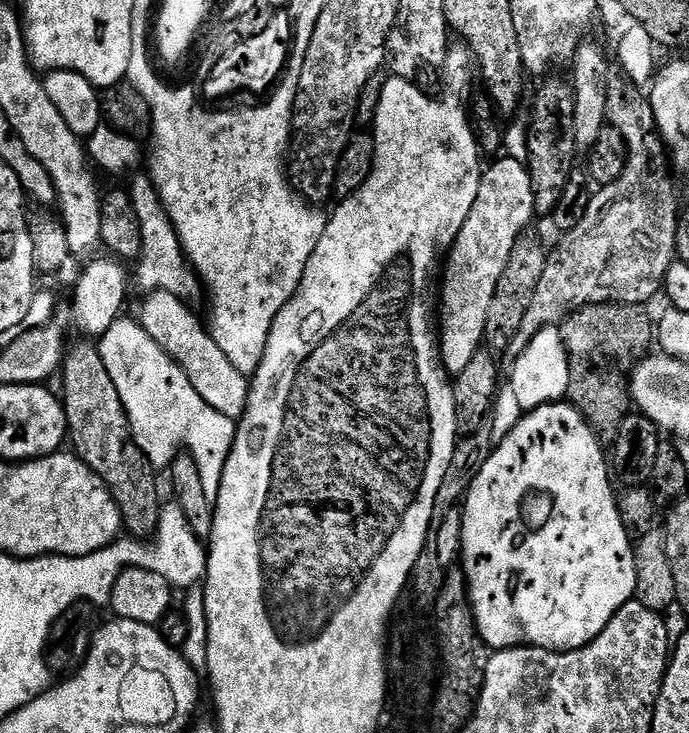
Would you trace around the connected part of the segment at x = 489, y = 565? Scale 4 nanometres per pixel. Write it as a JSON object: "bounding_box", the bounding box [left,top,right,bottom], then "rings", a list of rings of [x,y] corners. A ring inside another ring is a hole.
{"bounding_box":[460,402,636,652],"rings":[[[568,402],[547,404],[541,408],[525,411],[518,426],[510,430],[504,440],[493,447],[490,458],[482,466],[478,478],[470,486],[462,504],[464,525],[460,539],[462,567],[468,579],[468,597],[472,603],[472,613],[480,631],[480,637],[487,642],[489,649],[501,648],[545,648],[551,652],[572,652],[575,648],[586,647],[591,640],[598,638],[602,630],[614,618],[614,614],[636,595],[636,554],[630,533],[622,526],[622,518],[616,505],[618,496],[612,493],[613,477],[606,459],[606,448],[599,435],[584,421],[581,412]]]}

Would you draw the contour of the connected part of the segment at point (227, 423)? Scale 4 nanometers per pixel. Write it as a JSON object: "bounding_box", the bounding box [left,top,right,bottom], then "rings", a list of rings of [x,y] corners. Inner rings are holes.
{"bounding_box":[98,319,237,502],"rings":[[[139,319],[116,320],[114,326],[99,337],[98,347],[106,371],[118,390],[118,398],[122,398],[134,442],[148,463],[153,469],[168,470],[182,449],[187,450],[198,466],[202,486],[206,486],[206,498],[215,502],[222,486],[226,458],[234,446],[237,421],[218,414],[214,406],[202,402],[202,394],[190,386],[190,378],[186,378],[182,366],[146,334]]]}

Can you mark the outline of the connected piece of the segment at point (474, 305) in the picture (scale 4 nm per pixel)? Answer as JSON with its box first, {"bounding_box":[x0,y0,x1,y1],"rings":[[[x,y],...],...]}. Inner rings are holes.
{"bounding_box":[438,158,537,377],"rings":[[[496,158],[483,169],[478,198],[458,230],[458,238],[447,253],[448,269],[444,272],[444,289],[440,292],[438,316],[438,351],[440,362],[449,377],[466,370],[470,358],[481,351],[486,330],[486,314],[495,286],[506,269],[515,242],[529,231],[528,223],[537,215],[532,179],[528,165],[509,158]]]}

